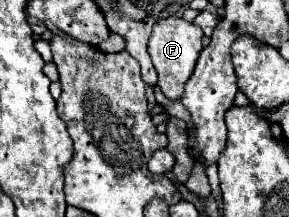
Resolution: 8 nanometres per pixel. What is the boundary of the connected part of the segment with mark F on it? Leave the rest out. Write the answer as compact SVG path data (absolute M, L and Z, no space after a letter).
M168 16L168 18L162 18L160 22L154 24L152 36L148 40L148 54L152 58L156 72L158 72L158 86L166 98L178 100L182 96L184 84L194 72L200 50L202 50L200 26L186 22L184 18L178 18L178 16Z

